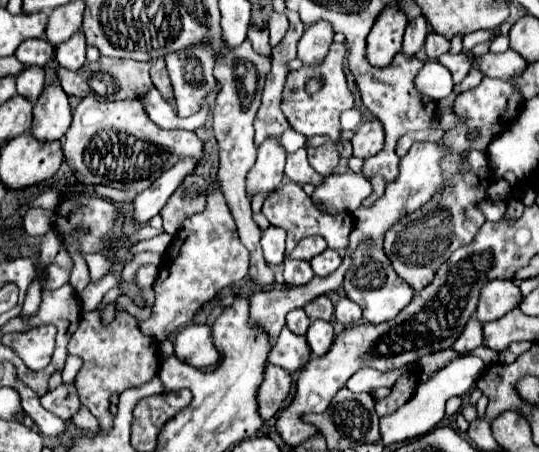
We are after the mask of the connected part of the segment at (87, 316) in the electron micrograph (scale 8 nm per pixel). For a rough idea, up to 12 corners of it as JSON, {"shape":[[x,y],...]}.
{"shape":[[82,312],[69,354],[83,358],[81,404],[113,424],[111,396],[149,382],[157,342],[132,315]]}

